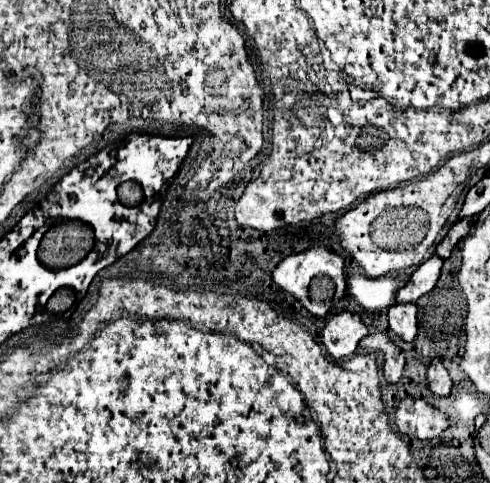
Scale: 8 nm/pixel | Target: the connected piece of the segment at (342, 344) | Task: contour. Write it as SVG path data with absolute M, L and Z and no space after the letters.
M352 312L334 314L322 328L322 342L336 360L352 356L364 336L368 336L368 328L362 318Z

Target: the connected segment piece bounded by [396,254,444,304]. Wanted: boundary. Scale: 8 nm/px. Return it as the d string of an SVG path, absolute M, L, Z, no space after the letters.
M434 254L430 260L426 260L426 262L412 274L412 278L408 280L408 284L398 290L396 302L408 304L408 302L416 302L420 296L428 294L428 292L436 286L438 278L440 278L442 264L444 264L444 260L442 260L440 256L436 256L436 254Z

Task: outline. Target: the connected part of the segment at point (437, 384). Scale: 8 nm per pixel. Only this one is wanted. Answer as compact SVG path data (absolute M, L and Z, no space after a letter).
M434 358L428 368L428 388L436 396L448 396L452 390L452 378L448 370L442 366L442 358Z

